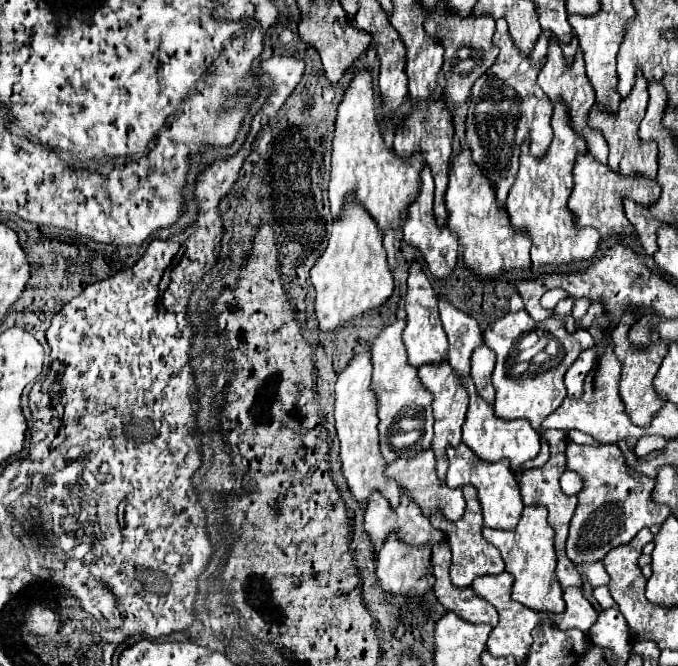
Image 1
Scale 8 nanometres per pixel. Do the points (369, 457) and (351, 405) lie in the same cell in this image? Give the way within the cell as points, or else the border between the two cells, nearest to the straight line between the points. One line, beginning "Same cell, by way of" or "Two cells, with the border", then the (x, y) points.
Same cell, by way of (363, 431)

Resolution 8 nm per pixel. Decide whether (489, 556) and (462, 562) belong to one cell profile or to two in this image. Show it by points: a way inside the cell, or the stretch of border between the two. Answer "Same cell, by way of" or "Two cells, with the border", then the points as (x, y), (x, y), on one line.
Same cell, by way of (482, 545), (466, 558)

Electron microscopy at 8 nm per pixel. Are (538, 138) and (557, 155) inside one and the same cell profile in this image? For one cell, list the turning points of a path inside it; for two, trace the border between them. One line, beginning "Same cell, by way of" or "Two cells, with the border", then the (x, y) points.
Two cells, with the border (520, 159), (521, 147), (524, 142), (528, 142), (531, 155), (535, 159), (539, 160), (545, 156), (552, 143), (552, 127), (550, 124), (552, 114)

